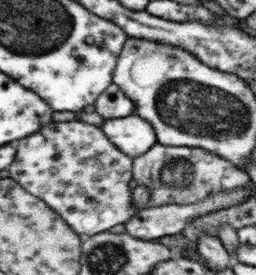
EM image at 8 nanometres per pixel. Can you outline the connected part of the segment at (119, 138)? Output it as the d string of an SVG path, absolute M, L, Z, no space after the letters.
M135 114L105 120L100 127L121 152L135 158L158 143L153 125Z

